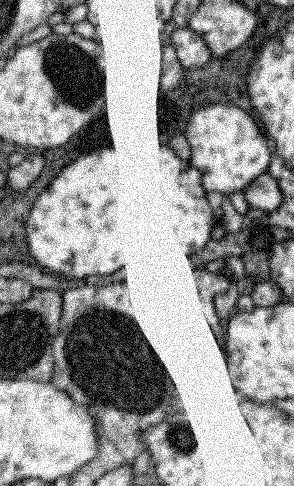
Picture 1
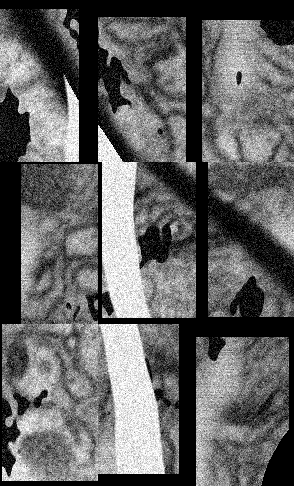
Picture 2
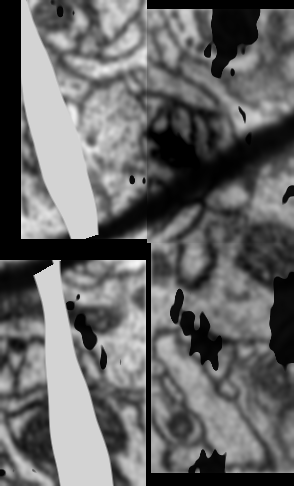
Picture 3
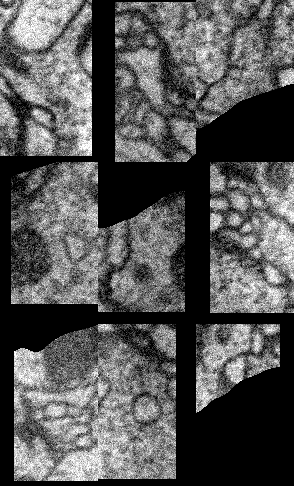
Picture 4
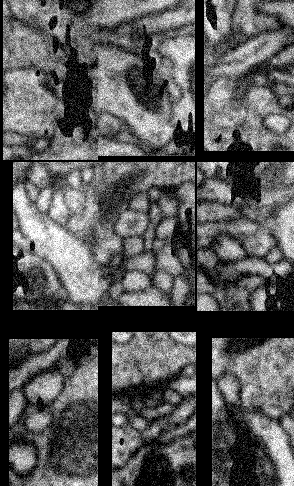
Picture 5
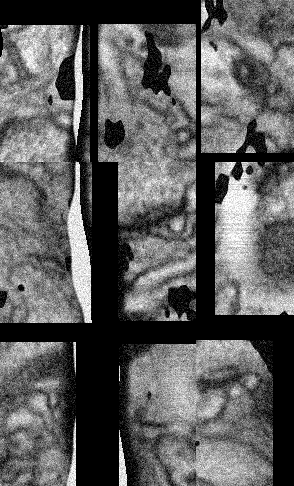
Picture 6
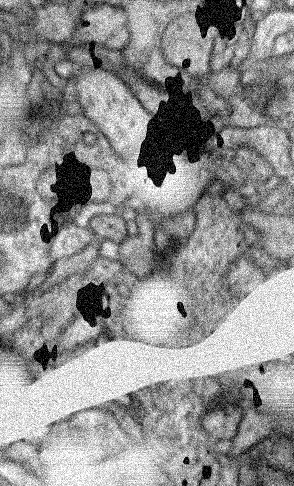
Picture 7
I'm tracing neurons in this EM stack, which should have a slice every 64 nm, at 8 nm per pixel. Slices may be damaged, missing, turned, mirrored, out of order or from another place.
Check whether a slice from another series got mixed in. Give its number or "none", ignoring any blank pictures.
1

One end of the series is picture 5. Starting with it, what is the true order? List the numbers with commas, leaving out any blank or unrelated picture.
5, 3, 6, 2, 4, 7

